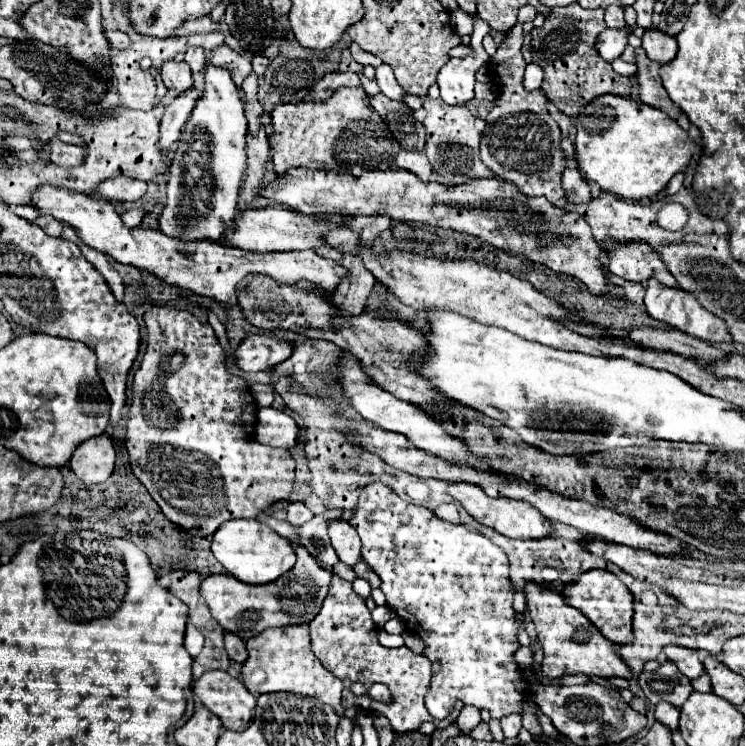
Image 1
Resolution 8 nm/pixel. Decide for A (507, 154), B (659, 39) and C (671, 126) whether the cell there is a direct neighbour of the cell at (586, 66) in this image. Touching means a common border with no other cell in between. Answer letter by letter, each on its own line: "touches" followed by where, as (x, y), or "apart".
A: touches (545, 94)
B: apart
C: touches (609, 94)

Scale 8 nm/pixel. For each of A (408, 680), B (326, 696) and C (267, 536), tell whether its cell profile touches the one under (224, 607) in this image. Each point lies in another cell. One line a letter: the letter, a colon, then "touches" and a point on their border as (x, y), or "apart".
A: touches (323, 600)
B: touches (277, 627)
C: touches (253, 584)

